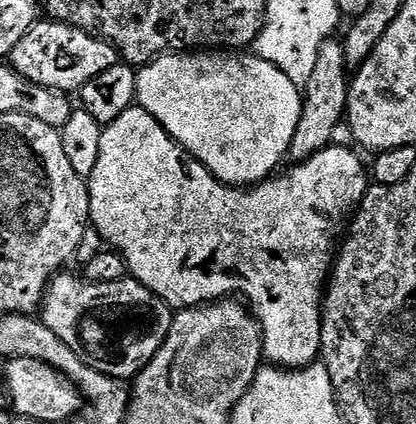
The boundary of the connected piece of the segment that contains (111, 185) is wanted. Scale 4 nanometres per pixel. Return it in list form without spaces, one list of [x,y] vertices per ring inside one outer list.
[[[140,105],[131,106],[127,109],[127,113],[123,113],[118,119],[108,123],[101,132],[99,161],[95,161],[95,169],[87,177],[89,218],[92,230],[94,232],[97,230],[109,242],[106,244],[122,255],[132,278],[138,279],[144,287],[151,289],[151,293],[164,299],[174,309],[200,307],[206,303],[216,303],[233,296],[244,297],[248,306],[259,312],[261,334],[265,337],[264,358],[270,364],[280,365],[285,369],[310,367],[311,364],[318,362],[321,353],[323,300],[327,290],[327,280],[330,278],[331,268],[339,251],[339,240],[346,234],[357,208],[360,207],[363,197],[369,192],[371,186],[366,164],[365,167],[361,164],[361,159],[355,152],[337,146],[324,147],[319,153],[306,159],[304,163],[290,166],[291,169],[286,175],[278,174],[276,177],[270,177],[265,182],[250,186],[248,189],[230,187],[228,183],[218,181],[200,161],[193,158],[189,152],[184,151],[165,132],[163,125],[159,125],[159,121],[155,121],[155,117],[151,117],[151,113],[144,111]]]

